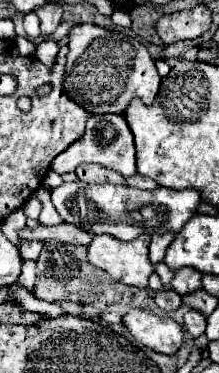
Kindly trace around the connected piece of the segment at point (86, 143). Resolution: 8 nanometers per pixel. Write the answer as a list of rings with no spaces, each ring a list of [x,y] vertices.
[[[91,115],[87,119],[87,127],[81,139],[71,143],[63,153],[59,153],[51,161],[51,169],[57,171],[59,175],[75,171],[83,163],[99,163],[107,169],[119,171],[123,177],[131,177],[137,173],[137,163],[135,163],[135,145],[133,145],[133,133],[125,121],[123,115]]]

